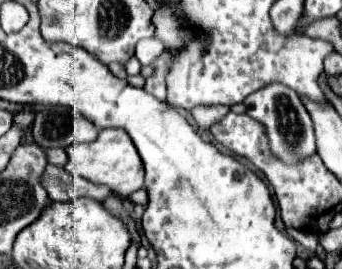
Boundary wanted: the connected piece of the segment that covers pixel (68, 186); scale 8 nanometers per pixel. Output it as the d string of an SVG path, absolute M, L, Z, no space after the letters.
M47 167L41 177L41 183L53 201L73 201L77 197L91 197L91 199L103 203L109 195L113 195L113 191L107 191L109 187L95 185L81 177L75 179L63 167Z

